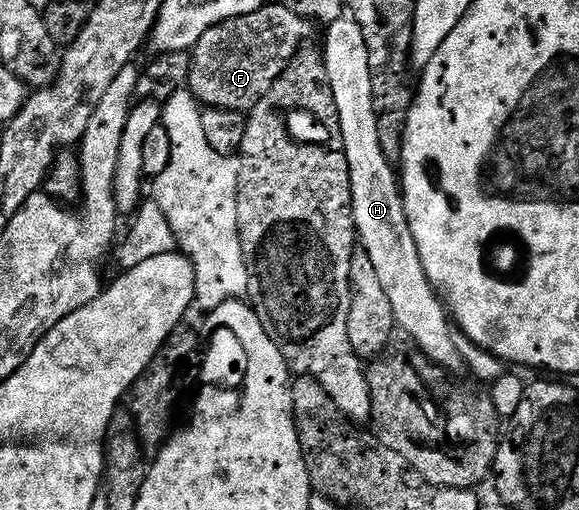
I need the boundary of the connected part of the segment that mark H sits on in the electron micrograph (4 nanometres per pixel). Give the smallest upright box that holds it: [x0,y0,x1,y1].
[322,16,463,370]

